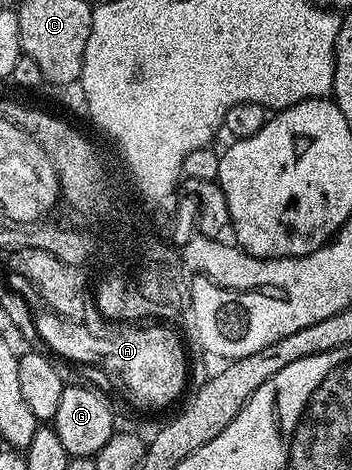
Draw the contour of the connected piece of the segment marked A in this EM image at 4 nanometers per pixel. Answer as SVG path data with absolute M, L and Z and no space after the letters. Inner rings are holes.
M41 309L41 312L36 312L34 314L34 323L36 325L37 336L40 339L40 342L44 342L43 344L54 356L61 356L69 361L73 361L75 363L85 363L87 365L95 365L97 363L101 363L101 367L104 373L109 377L110 381L114 383L114 385L124 393L126 399L137 409L141 411L161 411L167 408L169 405L173 404L182 393L185 383L187 381L187 355L185 353L185 347L180 339L180 337L169 327L163 327L161 323L147 323L144 325L136 325L136 324L125 324L125 323L115 323L109 324L108 322L101 321L99 323L93 323L88 328L85 327L86 324L72 321L68 319L64 319L61 316L55 314L53 311L48 309Z

